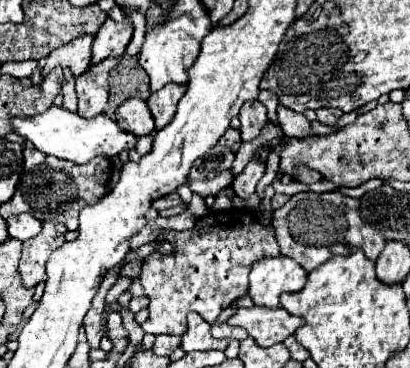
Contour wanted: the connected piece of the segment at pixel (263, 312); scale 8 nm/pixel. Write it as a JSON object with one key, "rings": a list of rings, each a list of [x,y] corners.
{"rings":[[[264,306],[238,308],[238,312],[228,320],[230,326],[244,328],[248,336],[258,342],[258,346],[268,348],[274,346],[296,332],[304,322],[302,318],[294,318],[286,310],[266,310]]]}

